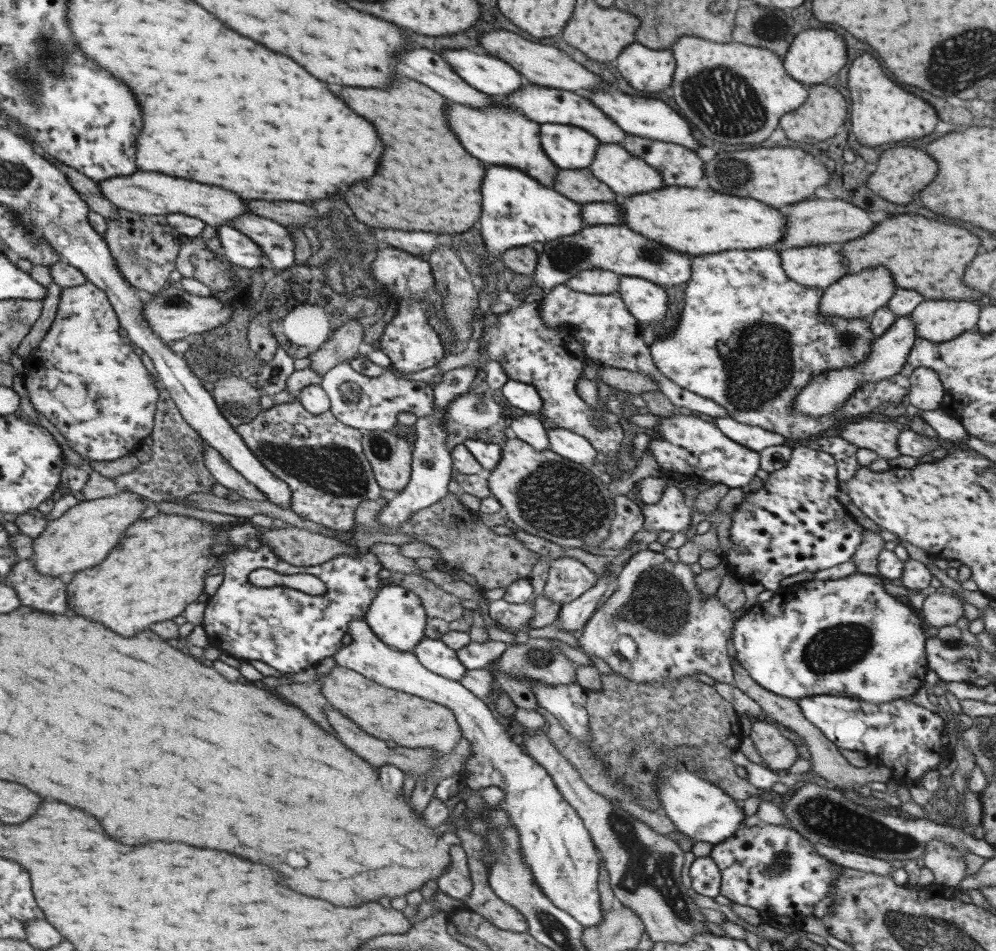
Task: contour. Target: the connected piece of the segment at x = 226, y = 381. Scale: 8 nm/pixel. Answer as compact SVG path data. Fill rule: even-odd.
M233 375L217 380L212 394L220 407L224 402L238 402L246 408L254 408L259 404L260 397L260 392L254 387L253 379Z

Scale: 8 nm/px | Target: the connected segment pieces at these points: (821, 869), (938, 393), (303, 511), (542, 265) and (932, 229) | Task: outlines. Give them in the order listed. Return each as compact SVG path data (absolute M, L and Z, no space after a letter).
M762 824L754 827L740 825L732 837L713 845L710 858L718 865L721 872L720 894L726 896L736 904L744 904L756 908L770 917L788 916L797 928L802 928L802 919L812 913L813 906L825 896L833 887L835 878L841 876L841 866L825 856L820 856L798 831L788 826Z
M928 367L912 371L910 379L910 402L919 410L934 410L941 406L945 392L938 373Z
M299 400L260 409L250 422L235 427L252 454L274 476L281 478L291 490L291 509L304 520L324 524L326 528L339 532L355 529L354 516L358 505L365 500L378 500L380 485L375 479L370 461L364 455L362 432L340 422L329 410L324 414L308 412Z
M622 224L588 225L577 233L545 242L533 278L537 291L562 285L582 269L604 269L620 276L645 278L665 289L690 280L690 262L690 256L670 252L666 246L638 236Z
M906 214L878 222L868 234L846 242L842 246L842 256L848 264L848 274L862 272L870 266L886 266L898 288L916 290L926 298L974 300L980 296L980 292L966 288L962 284L962 276L970 260L976 256L976 246L980 246L980 238L972 236L960 226Z

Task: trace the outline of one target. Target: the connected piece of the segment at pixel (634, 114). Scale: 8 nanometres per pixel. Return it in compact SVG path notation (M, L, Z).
M594 90L594 92L590 92L588 98L610 120L614 120L624 132L638 134L642 138L656 138L656 140L662 140L662 142L674 142L674 144L682 144L690 150L698 150L698 142L692 138L688 122L680 114L676 114L668 104L664 104L660 100L638 98L638 96L628 96L628 94L622 94L622 92L606 92L606 90Z

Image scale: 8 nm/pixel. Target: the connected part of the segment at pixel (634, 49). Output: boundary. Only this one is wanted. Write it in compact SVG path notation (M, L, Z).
M634 42L622 50L616 62L616 68L636 90L660 92L666 90L673 80L675 59L668 50L653 50Z

